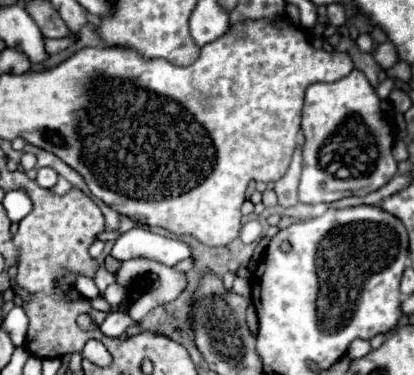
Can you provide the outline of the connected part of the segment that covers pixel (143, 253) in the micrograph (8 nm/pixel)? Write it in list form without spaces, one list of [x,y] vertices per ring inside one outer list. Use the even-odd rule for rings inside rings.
[[[135,227],[135,229],[123,233],[115,241],[111,255],[119,261],[143,257],[143,259],[151,259],[151,261],[157,261],[161,265],[173,267],[175,263],[189,259],[191,249],[183,241],[161,237],[161,235],[151,233],[147,229]]]

